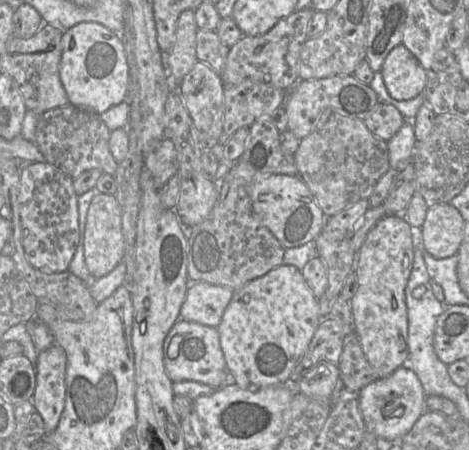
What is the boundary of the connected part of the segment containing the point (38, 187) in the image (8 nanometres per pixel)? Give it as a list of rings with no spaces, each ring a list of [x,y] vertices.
[[[46,161],[21,163],[18,203],[22,245],[29,263],[44,272],[67,271],[78,246],[78,196],[73,180]]]

